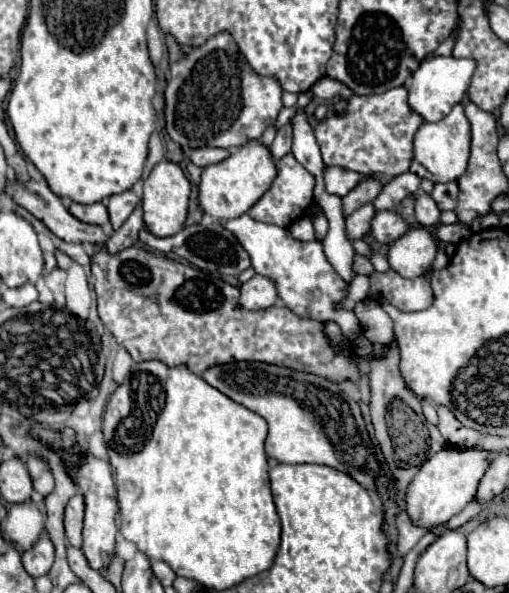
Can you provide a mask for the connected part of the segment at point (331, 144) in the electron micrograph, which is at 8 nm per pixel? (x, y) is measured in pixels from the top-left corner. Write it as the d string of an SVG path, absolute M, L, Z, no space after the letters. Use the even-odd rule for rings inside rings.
M323 77L315 89L331 89L329 95L341 95L347 101L347 107L339 117L325 117L315 125L315 137L327 167L379 173L389 179L409 171L409 163L413 159L413 135L417 133L417 127L421 127L423 119L409 109L405 87L395 87L381 95L355 95L341 81Z

